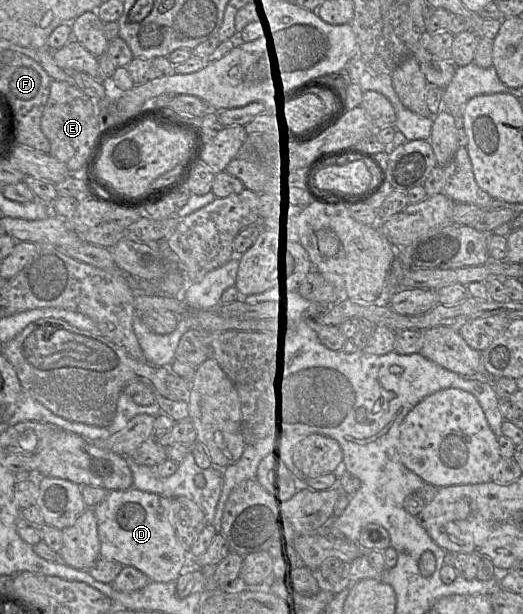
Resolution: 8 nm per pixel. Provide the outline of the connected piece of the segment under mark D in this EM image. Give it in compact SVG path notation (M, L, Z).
M130 488L110 491L93 510L97 518L101 558L136 568L147 576L149 582L157 583L175 582L189 567L189 554L177 545L170 524L170 499Z

